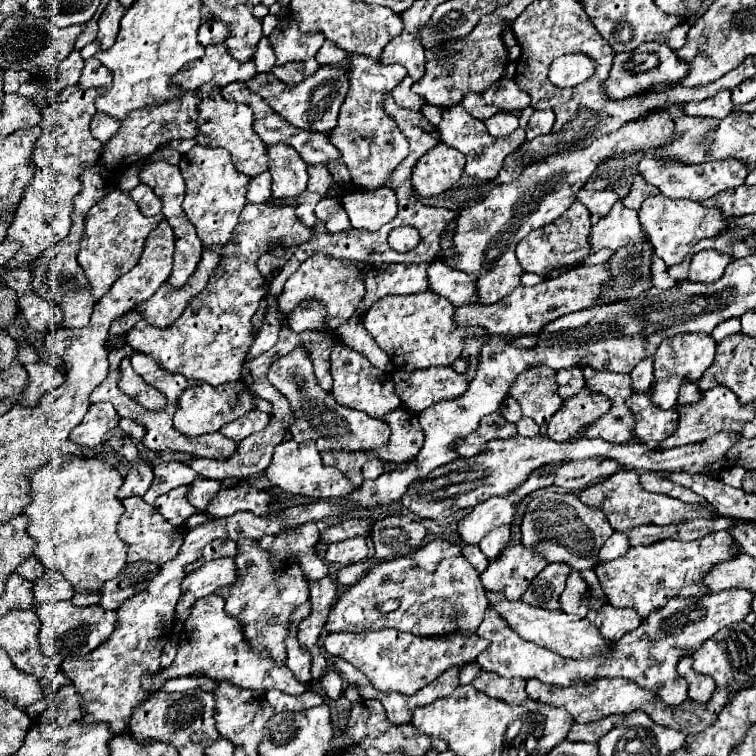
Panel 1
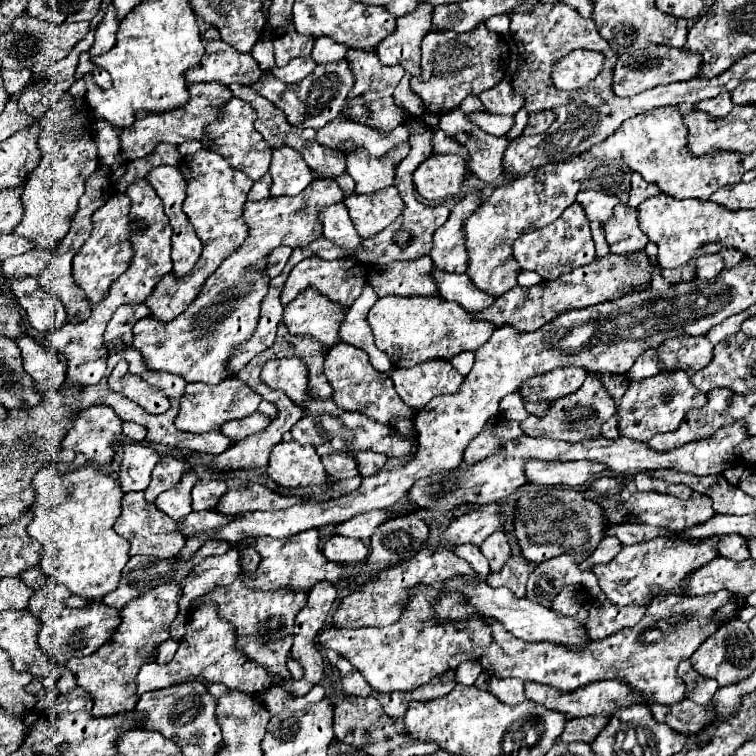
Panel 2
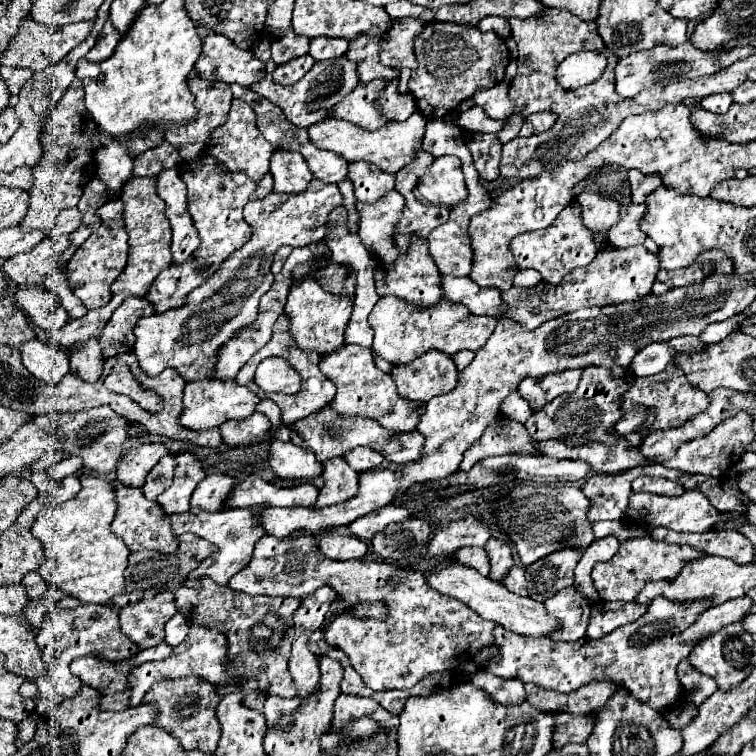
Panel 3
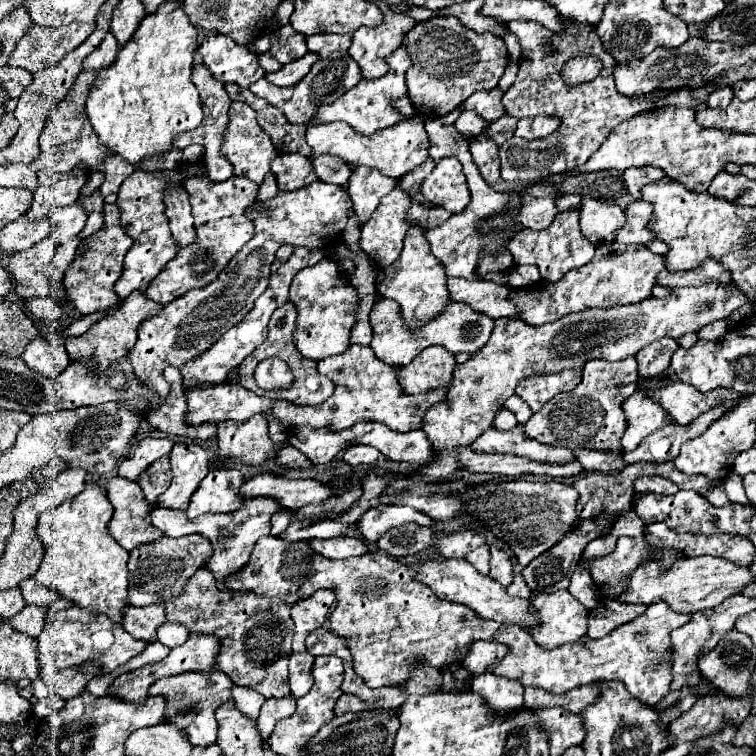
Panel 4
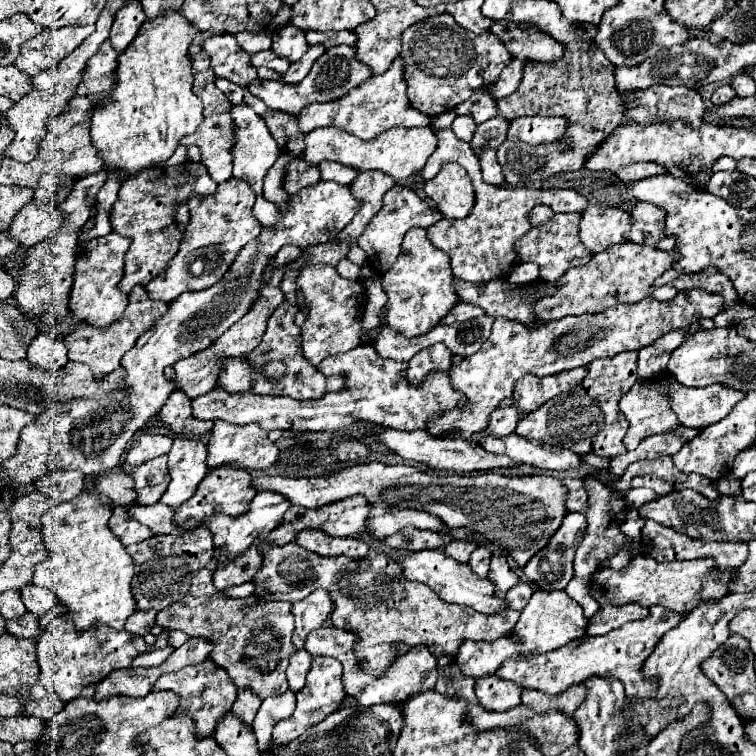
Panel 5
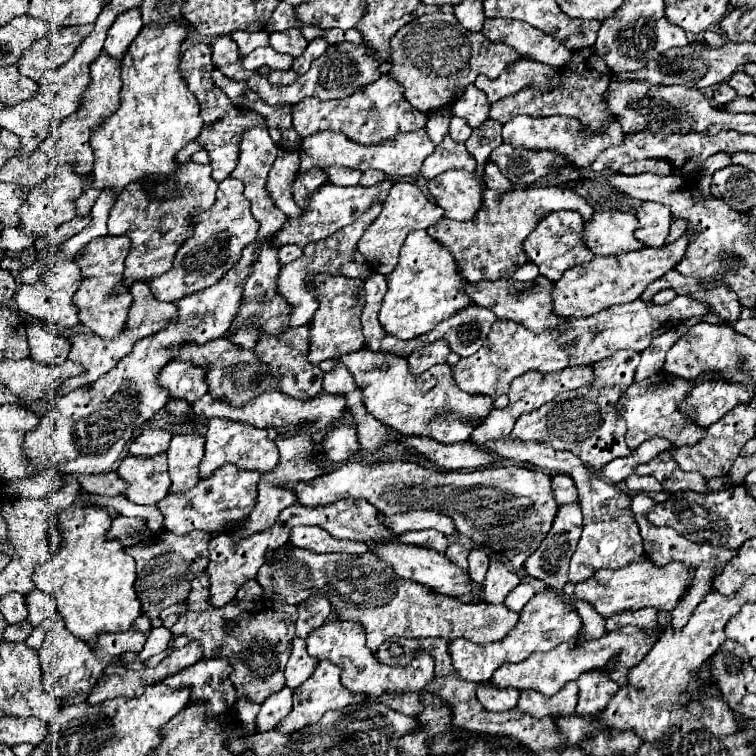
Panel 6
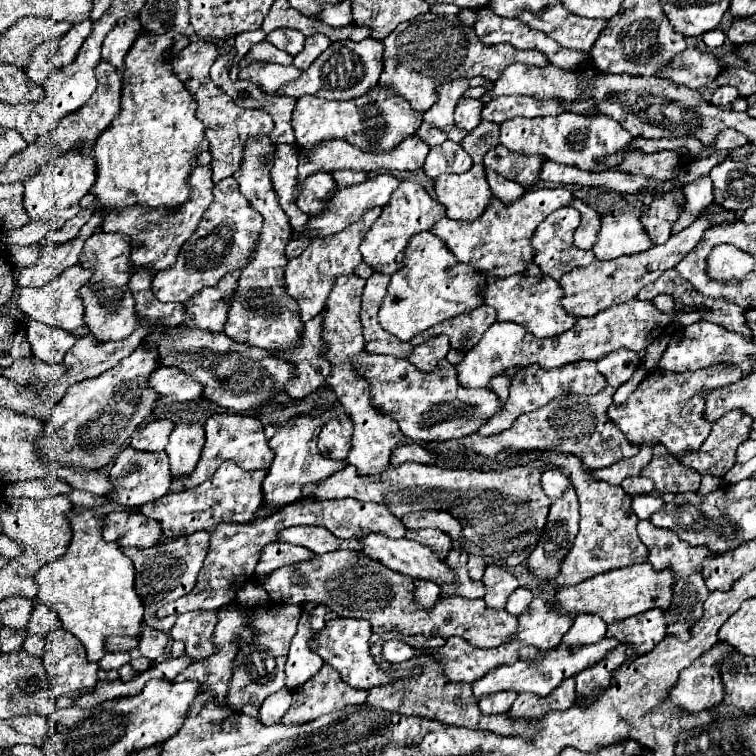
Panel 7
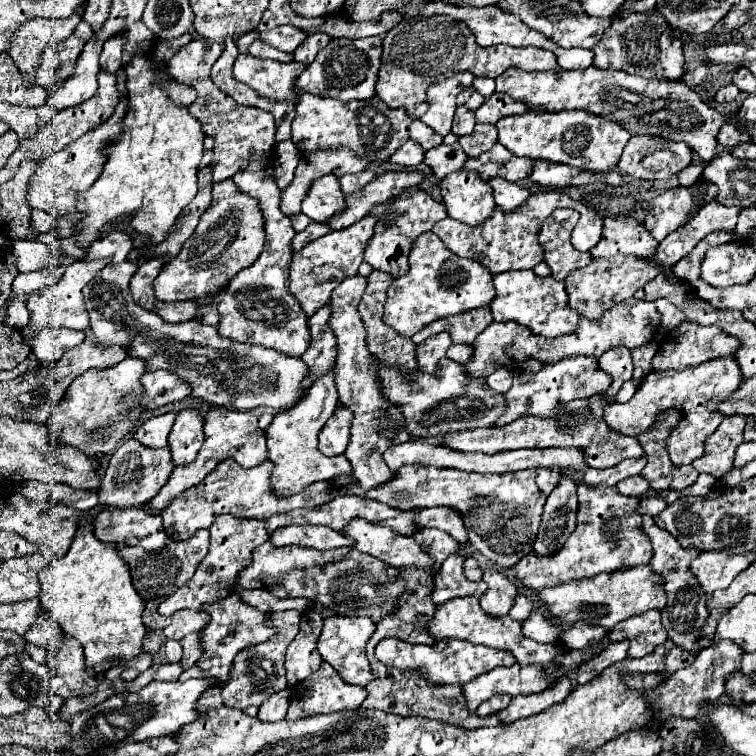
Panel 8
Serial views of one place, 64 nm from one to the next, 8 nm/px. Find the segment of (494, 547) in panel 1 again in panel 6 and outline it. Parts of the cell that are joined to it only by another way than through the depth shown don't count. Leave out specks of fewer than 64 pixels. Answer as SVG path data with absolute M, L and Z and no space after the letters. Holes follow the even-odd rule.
M492 560L484 578L484 600L488 604L502 604L510 590L518 586L518 582L520 578L514 572L504 568L502 562Z

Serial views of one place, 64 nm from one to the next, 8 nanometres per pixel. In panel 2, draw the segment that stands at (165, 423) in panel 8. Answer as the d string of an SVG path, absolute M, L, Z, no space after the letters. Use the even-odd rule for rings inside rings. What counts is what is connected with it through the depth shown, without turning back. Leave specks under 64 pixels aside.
M126 442L118 474L122 492L144 490L150 484L150 472L158 460L160 454L154 448L140 442Z

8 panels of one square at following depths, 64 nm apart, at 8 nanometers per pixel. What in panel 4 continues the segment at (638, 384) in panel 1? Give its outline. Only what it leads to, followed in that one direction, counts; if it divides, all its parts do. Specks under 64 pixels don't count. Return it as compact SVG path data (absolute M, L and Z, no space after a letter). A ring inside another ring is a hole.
M662 338L662 340L656 340L654 344L648 344L646 348L642 348L636 354L640 378L654 378L654 376L662 374L668 368L670 358L672 358L674 350L678 350L678 346L680 346L678 340Z

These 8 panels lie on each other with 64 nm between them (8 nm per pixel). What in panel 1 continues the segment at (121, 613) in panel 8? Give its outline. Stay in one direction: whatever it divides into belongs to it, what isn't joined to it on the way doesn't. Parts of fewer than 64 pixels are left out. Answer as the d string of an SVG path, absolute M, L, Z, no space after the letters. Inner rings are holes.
M60 456L48 460L34 476L30 478L30 496L32 502L24 508L24 514L30 518L28 534L36 542L34 556L46 566L60 570L64 578L74 586L74 592L90 594L100 592L106 580L114 580L120 570L126 566L126 542L118 538L116 524L124 514L122 500L118 500L118 490L122 486L122 476L104 462L102 458L80 458L80 456Z

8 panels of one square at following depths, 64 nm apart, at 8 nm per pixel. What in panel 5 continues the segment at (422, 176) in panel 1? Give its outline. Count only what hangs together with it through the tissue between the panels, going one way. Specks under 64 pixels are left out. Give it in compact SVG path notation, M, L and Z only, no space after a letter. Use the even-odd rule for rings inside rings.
M446 164L424 186L426 196L430 196L444 218L466 218L474 208L474 188L470 176L458 164Z

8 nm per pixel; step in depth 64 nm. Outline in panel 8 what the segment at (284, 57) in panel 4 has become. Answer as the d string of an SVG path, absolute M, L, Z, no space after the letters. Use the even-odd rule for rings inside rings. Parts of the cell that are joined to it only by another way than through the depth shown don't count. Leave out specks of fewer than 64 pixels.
M286 24L286 26L272 28L270 32L264 32L264 34L260 34L258 38L260 38L262 42L266 42L266 44L278 48L278 50L282 50L282 52L294 52L294 50L304 42L306 36L308 36L308 34L302 32L300 28Z

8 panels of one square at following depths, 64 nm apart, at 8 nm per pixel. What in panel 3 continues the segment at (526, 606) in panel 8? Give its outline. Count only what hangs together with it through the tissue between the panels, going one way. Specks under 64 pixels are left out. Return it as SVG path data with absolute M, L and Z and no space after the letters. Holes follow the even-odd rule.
M512 566L508 578L502 582L510 592L518 594L518 596L526 596L526 578L524 578L524 568L522 566Z

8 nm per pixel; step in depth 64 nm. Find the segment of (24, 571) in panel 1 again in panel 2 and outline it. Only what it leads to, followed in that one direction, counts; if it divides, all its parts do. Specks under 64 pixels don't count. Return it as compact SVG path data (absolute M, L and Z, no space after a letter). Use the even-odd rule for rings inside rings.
M30 568L30 570L26 570L26 572L22 574L22 582L36 592L36 590L40 590L42 584L46 582L46 576L42 576L42 570L40 570L40 568Z

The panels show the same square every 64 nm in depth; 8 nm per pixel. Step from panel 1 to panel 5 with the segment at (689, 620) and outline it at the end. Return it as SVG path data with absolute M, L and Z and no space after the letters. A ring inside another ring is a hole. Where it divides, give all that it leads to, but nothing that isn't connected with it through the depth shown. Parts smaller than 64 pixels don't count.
M654 606L654 608L650 608L650 612L652 614L646 620L622 624L622 628L616 628L602 636L586 634L552 652L532 654L522 660L506 660L496 670L496 676L500 680L512 680L514 684L518 684L522 688L534 688L534 690L540 690L546 694L560 694L566 688L570 688L570 684L584 682L588 676L598 674L604 678L618 678L624 684L626 694L630 698L632 696L652 698L656 694L656 684L646 680L640 674L640 668L642 668L644 660L650 656L650 652L654 650L654 644L658 644L658 640L680 622L680 614L672 612L668 608L662 608L662 606Z

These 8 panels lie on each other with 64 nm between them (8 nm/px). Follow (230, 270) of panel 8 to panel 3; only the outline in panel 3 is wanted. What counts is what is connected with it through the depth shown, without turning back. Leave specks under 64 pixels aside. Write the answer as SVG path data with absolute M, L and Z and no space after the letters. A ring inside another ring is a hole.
M200 154L198 158L184 162L182 170L182 180L188 186L188 212L200 234L200 246L186 262L174 262L158 274L158 280L154 280L146 294L146 300L154 304L156 312L166 312L166 308L178 308L178 304L184 304L188 292L202 286L220 268L220 264L252 236L250 224L242 218L242 208L258 188L256 182L242 176L242 172L220 172L218 160L210 154Z

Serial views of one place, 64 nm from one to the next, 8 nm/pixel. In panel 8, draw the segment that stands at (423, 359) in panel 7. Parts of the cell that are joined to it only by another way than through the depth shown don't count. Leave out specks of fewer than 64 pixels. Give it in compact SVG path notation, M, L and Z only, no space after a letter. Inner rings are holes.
M440 332L436 336L426 338L422 344L416 348L416 358L418 358L418 370L424 374L434 374L438 368L440 358L446 356L452 340L448 332Z

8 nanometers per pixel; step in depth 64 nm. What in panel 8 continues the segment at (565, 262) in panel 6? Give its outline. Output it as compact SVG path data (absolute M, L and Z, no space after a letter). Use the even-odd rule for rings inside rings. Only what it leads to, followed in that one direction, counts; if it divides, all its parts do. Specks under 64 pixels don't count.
M560 208L550 214L540 228L540 244L544 248L544 262L550 266L556 280L564 280L572 270L590 264L588 252L578 252L570 244L570 232L578 222L578 212L572 208Z

